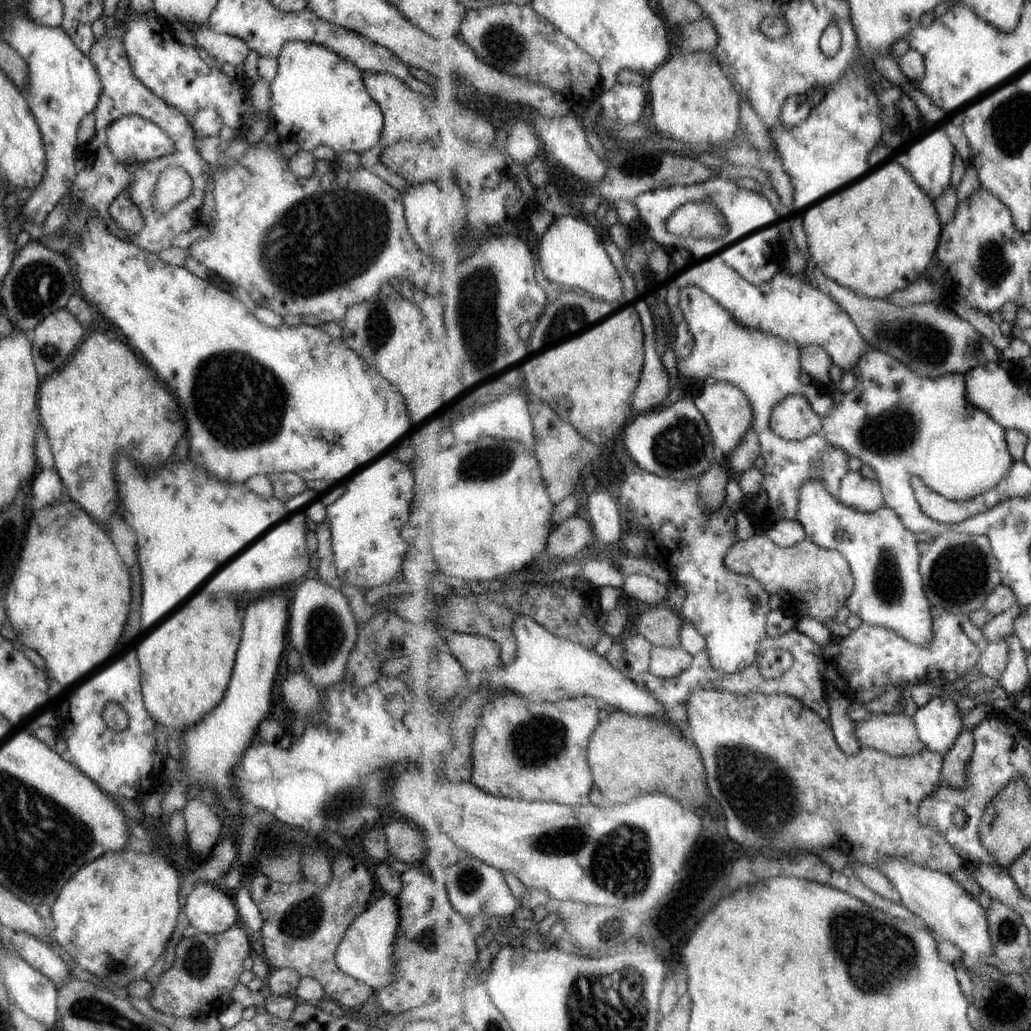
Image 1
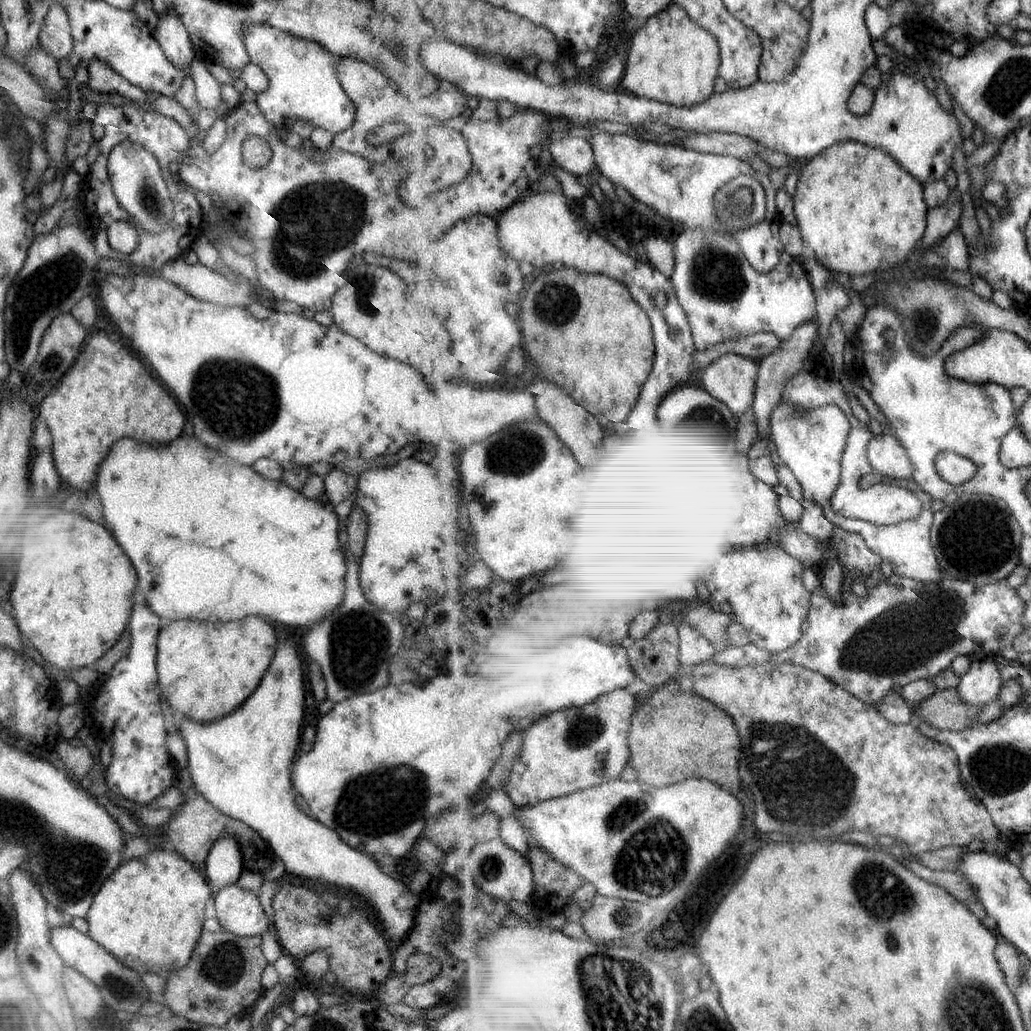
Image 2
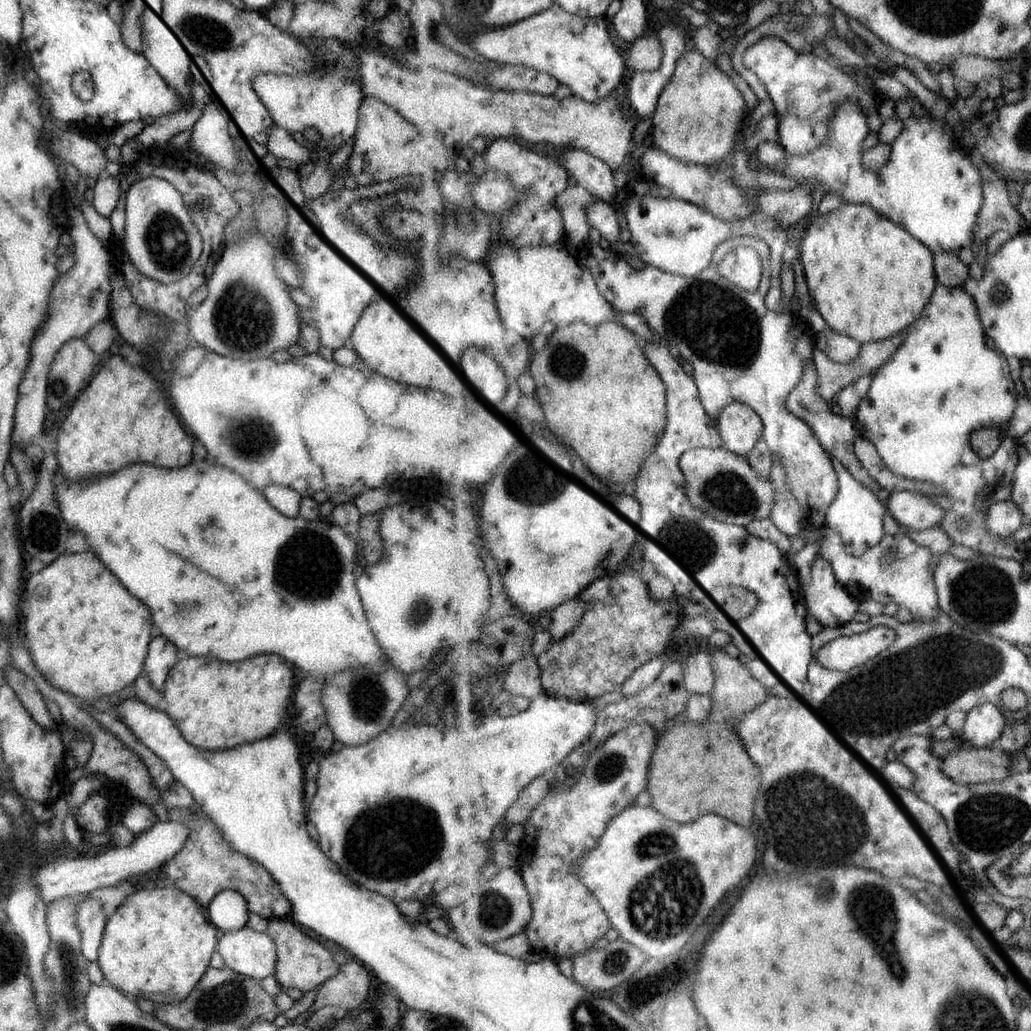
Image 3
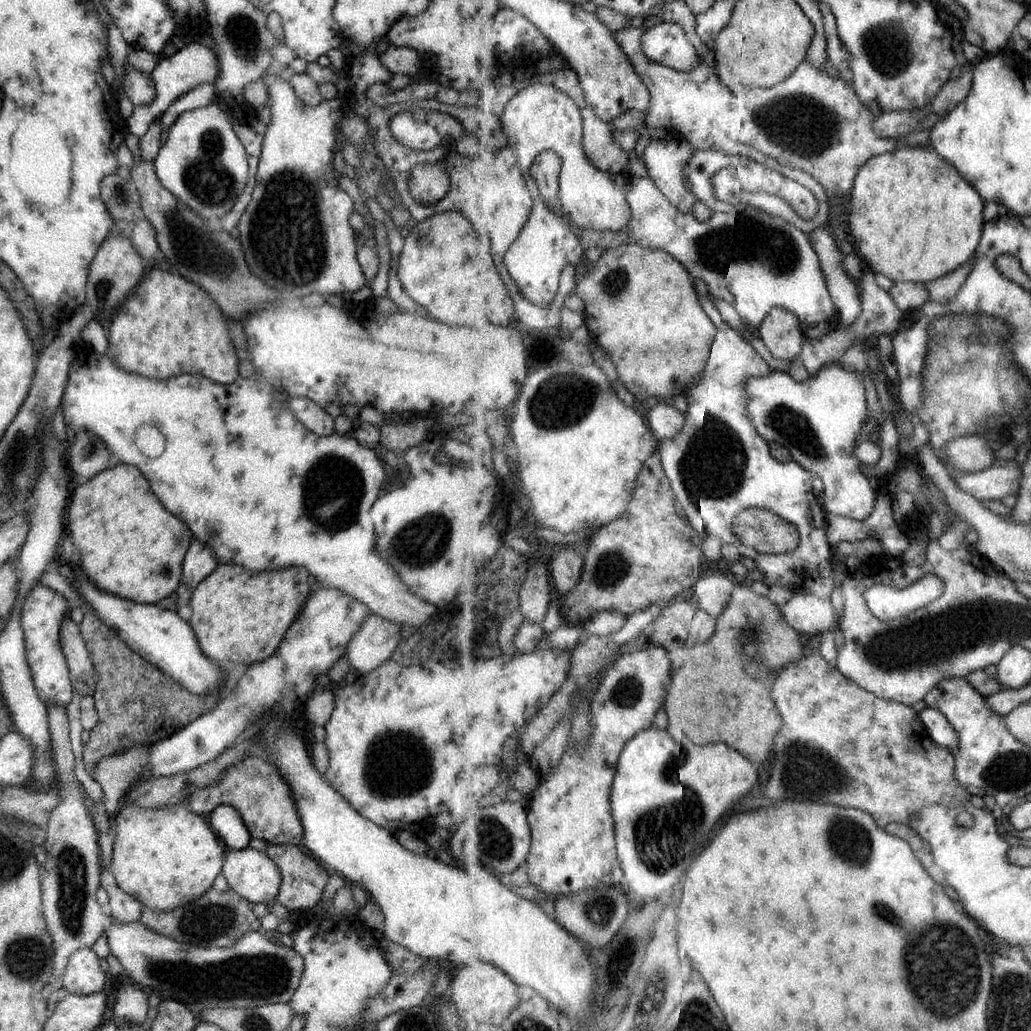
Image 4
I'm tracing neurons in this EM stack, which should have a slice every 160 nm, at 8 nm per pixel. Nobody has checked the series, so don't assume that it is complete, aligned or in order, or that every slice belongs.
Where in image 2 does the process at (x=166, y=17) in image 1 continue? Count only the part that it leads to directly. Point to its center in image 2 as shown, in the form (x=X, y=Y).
(x=171, y=35)

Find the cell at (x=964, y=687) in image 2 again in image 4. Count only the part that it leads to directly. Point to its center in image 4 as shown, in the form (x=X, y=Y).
(x=1017, y=670)

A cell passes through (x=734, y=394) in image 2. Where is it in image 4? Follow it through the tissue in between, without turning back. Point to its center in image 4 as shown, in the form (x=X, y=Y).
(x=782, y=336)

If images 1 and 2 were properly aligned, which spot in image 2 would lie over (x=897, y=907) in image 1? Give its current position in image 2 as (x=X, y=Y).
(x=934, y=875)

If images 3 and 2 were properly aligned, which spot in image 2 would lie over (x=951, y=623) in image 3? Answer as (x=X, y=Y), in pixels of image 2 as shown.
(x=943, y=561)

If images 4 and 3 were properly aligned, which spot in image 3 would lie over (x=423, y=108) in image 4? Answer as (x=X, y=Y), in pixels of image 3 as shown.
(x=363, y=189)

